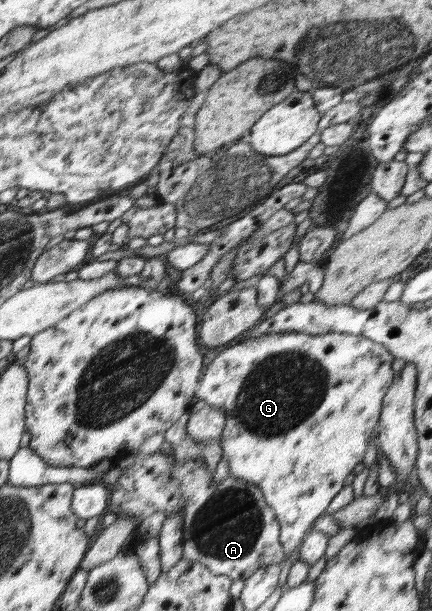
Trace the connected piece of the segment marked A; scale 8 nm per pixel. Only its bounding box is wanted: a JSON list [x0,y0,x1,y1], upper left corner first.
[107,451,283,580]

